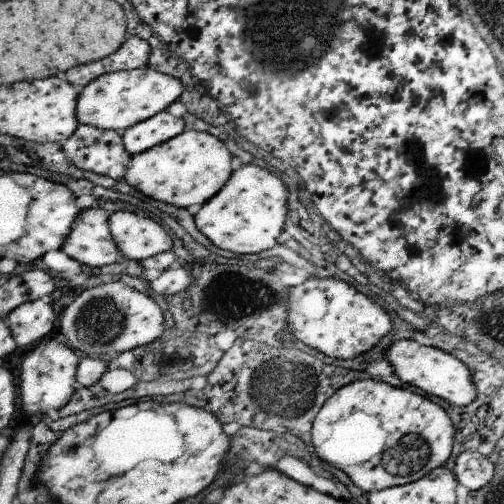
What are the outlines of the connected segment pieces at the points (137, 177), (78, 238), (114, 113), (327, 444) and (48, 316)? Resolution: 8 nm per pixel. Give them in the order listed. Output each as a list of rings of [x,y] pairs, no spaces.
[[[188,130],[161,142],[143,153],[131,155],[124,180],[139,194],[188,208],[192,204],[204,204],[219,193],[234,172],[230,167],[232,154],[216,136],[205,132]]]
[[[81,207],[82,214],[76,218],[74,228],[72,228],[68,238],[62,242],[61,251],[65,252],[70,258],[74,258],[81,265],[104,266],[120,262],[124,259],[111,234],[110,214],[106,209],[98,207]]]
[[[150,66],[103,74],[83,88],[78,98],[76,116],[80,125],[112,129],[123,133],[131,126],[154,117],[156,113],[178,101],[179,96],[186,93],[183,86],[178,79],[156,71]]]
[[[372,378],[355,380],[335,393],[336,398],[332,398],[324,410],[319,410],[320,418],[315,418],[316,430],[312,430],[311,442],[321,460],[345,472],[364,493],[414,482],[426,477],[436,466],[442,467],[450,458],[456,434],[454,424],[448,414],[426,396]]]
[[[44,299],[24,303],[5,318],[15,342],[20,342],[22,348],[50,336],[48,332],[54,328],[54,320],[56,314]]]

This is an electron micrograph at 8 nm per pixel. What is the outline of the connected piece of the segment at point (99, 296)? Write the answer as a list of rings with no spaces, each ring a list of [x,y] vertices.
[[[96,280],[93,286],[84,287],[73,302],[65,306],[60,319],[60,333],[63,334],[67,345],[74,350],[80,350],[86,356],[106,357],[106,352],[124,352],[138,349],[138,346],[150,345],[162,336],[164,328],[164,314],[160,306],[148,298],[146,293],[136,291],[121,280],[105,282]]]

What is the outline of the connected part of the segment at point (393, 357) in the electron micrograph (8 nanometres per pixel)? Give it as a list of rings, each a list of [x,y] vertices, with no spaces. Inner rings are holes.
[[[410,339],[394,341],[387,349],[386,360],[392,365],[396,376],[404,384],[410,387],[424,390],[428,396],[438,396],[452,406],[466,406],[476,398],[476,386],[472,382],[472,374],[468,368],[456,360],[451,354],[446,354],[440,348],[428,348],[425,345],[419,345],[418,342]]]

